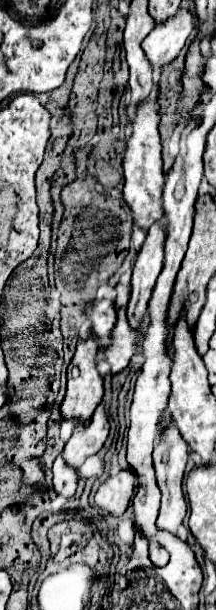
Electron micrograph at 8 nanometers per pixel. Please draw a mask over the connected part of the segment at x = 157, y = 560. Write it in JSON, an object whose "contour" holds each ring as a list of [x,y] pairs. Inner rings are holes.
{"contour":[[[152,543],[150,545],[150,559],[152,559],[154,565],[166,565],[168,563],[168,553],[160,545]]]}

